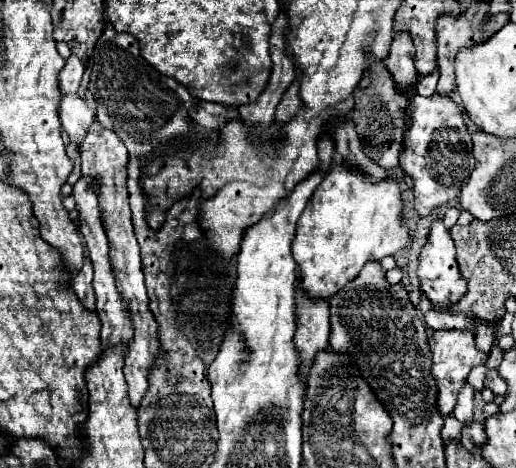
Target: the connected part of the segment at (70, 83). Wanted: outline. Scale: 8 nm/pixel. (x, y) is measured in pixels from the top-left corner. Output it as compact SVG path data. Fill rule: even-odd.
M71 55L59 73L59 87L63 93L77 93L83 77L83 63L77 55Z

